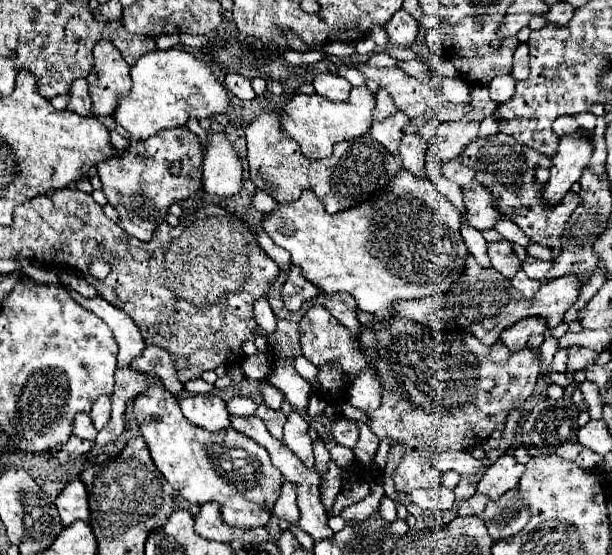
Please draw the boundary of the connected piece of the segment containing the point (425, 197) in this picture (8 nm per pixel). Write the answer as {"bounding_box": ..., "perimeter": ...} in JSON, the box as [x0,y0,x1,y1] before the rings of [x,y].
{"bounding_box":[263,170,467,318],"perimeter":[[[401,170],[383,192],[351,210],[329,214],[315,192],[303,190],[295,202],[281,202],[279,208],[263,216],[263,226],[273,242],[291,254],[291,264],[301,268],[305,280],[327,294],[347,292],[365,312],[385,318],[397,300],[425,298],[439,290],[447,290],[465,268],[467,246],[461,238],[461,210],[455,208],[445,194],[429,178],[419,178],[409,170]]]}

